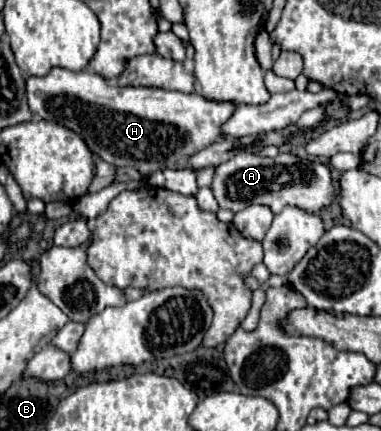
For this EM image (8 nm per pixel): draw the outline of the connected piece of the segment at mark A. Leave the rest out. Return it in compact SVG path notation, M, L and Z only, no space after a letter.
M241 152L237 158L223 162L215 168L211 190L221 208L241 212L251 204L267 206L273 214L279 214L283 206L297 206L309 212L319 212L333 200L331 172L325 164L301 160L293 154L279 154L277 158L263 158L259 154Z

